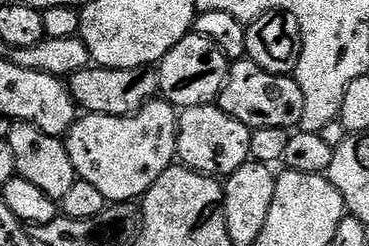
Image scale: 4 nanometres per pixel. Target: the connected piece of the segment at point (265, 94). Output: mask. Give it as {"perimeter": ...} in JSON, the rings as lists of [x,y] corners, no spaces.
{"perimeter":[[[249,59],[230,62],[227,82],[219,92],[217,104],[225,115],[237,119],[237,123],[245,123],[251,130],[277,127],[291,131],[298,126],[301,115],[305,115],[305,95],[301,95],[301,87],[294,76],[270,73]]]}

